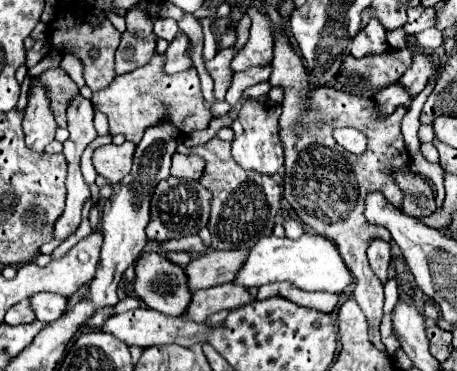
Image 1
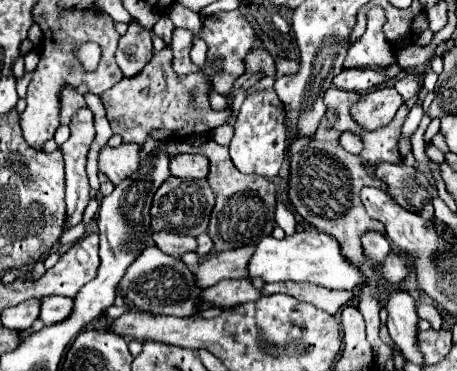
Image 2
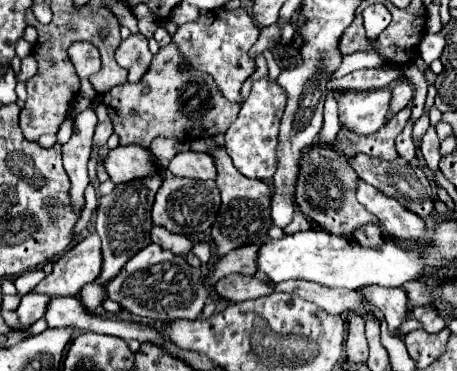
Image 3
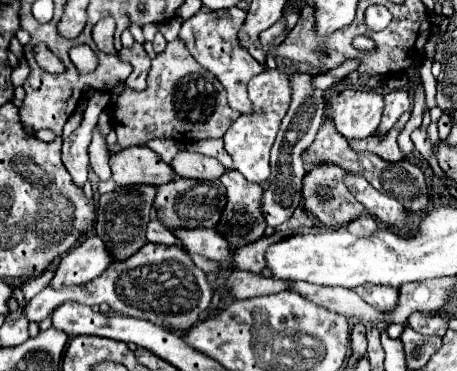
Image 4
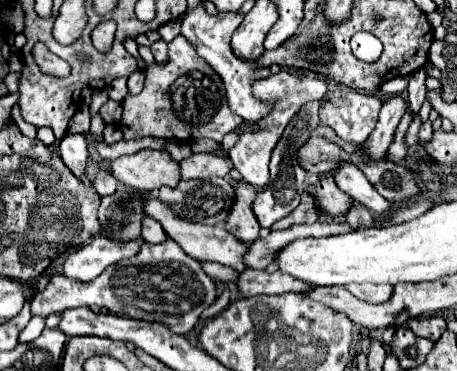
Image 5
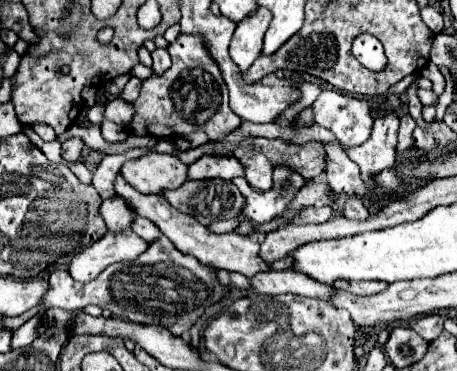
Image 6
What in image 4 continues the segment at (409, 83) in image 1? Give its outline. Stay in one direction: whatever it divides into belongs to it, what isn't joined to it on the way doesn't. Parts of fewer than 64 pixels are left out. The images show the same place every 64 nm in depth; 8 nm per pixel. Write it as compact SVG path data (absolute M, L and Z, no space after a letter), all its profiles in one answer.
M392 90L384 96L384 114L382 114L382 122L380 128L374 132L376 136L386 136L388 130L396 124L396 120L410 110L410 98L406 90Z

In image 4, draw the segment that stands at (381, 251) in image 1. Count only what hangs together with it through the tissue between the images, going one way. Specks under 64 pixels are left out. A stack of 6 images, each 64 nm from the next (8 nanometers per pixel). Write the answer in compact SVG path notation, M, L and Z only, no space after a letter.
M364 214L364 216L358 216L356 220L350 220L346 228L348 228L348 232L352 232L356 236L370 236L378 230L378 224L370 214Z

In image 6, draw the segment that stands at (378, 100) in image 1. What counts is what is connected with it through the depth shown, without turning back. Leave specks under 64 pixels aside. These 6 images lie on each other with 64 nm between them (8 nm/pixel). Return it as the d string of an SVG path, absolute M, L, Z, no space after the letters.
M322 90L312 104L314 122L328 128L344 150L368 140L374 124L374 106L338 90Z

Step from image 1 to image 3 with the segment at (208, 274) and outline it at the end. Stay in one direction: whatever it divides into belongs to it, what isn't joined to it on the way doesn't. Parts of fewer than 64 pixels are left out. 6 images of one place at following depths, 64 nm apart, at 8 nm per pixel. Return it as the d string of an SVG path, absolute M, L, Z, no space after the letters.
M248 244L244 248L236 248L228 252L224 258L216 262L216 268L210 272L210 276L204 280L204 284L214 284L220 278L228 274L256 274L256 256L258 256L260 244Z

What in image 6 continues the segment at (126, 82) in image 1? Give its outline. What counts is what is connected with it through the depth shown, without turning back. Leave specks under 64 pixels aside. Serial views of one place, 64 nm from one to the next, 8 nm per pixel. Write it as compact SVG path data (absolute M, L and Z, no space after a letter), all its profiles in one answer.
M180 34L178 40L168 46L168 54L172 66L160 78L152 74L142 84L142 106L136 108L128 126L130 134L174 138L204 130L210 140L218 140L238 128L242 120L228 106L228 88L220 68L216 68L216 62L208 56L208 48L204 48L204 40L200 40L200 36Z

